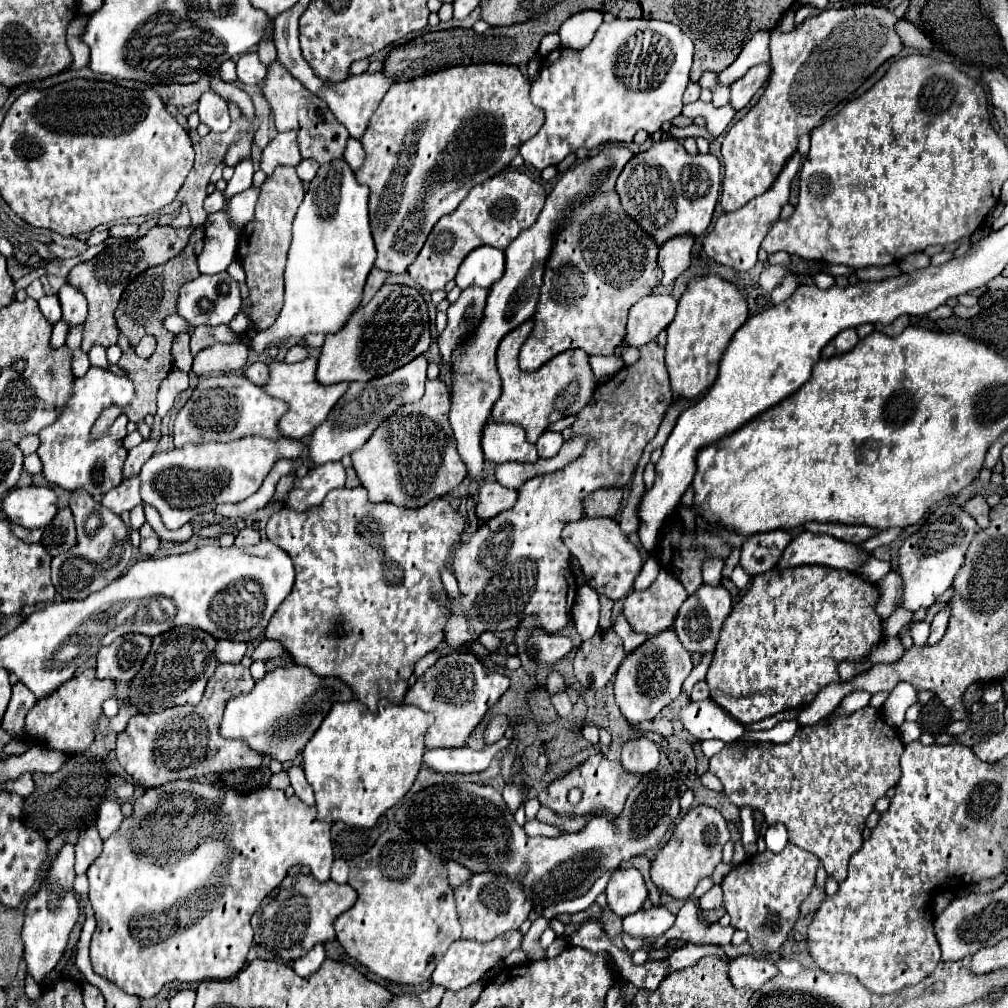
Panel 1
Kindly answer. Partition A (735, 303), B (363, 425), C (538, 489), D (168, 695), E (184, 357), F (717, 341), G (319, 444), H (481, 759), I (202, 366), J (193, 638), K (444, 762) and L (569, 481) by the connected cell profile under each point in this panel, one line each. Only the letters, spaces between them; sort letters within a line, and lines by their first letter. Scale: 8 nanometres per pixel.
A F
B G
C L
D J
E
H K
I

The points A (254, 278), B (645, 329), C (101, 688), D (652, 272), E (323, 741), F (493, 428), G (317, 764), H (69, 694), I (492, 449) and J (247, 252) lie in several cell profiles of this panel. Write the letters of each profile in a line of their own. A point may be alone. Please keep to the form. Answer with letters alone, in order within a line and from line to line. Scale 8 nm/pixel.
A J
B
C H
D
E G
F I

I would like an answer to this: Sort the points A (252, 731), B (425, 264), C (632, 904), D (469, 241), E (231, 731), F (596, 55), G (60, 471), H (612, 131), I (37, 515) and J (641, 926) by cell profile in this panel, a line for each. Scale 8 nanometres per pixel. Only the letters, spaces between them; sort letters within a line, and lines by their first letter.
A E
B D
C
F H
G
I
J

